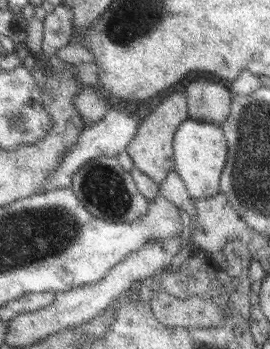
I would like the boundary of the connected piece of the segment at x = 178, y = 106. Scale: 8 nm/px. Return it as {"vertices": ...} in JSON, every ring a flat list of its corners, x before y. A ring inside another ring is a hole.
{"vertices":[[172,91,167,94,140,122,139,131,136,132,134,140,126,149,136,168,147,174,157,185,163,183,165,176,172,172,175,166,172,160,172,139,176,129,187,120,188,110,185,110,185,97,182,92]]}

